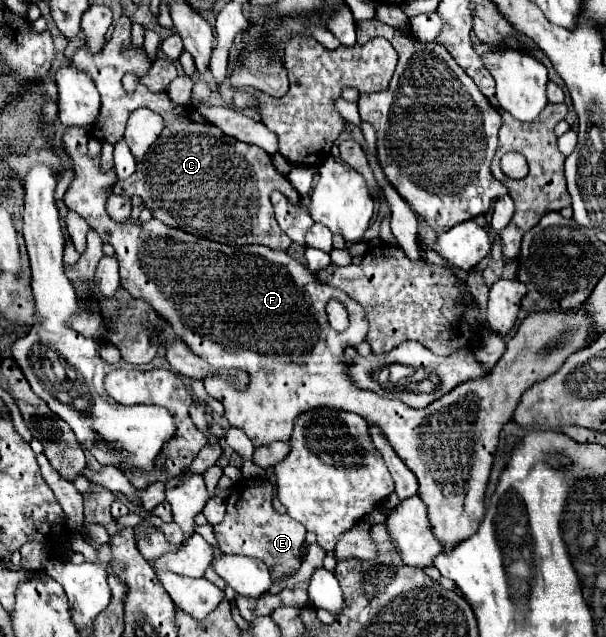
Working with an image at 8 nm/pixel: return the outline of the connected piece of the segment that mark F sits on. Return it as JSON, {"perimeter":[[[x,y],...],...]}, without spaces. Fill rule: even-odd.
{"perimeter":[[[65,128],[63,132],[63,152],[67,154],[71,168],[73,168],[73,180],[69,184],[69,190],[63,198],[65,206],[73,212],[77,212],[85,222],[99,232],[103,242],[111,244],[115,248],[115,256],[119,258],[119,272],[121,272],[121,286],[131,292],[135,298],[143,298],[149,302],[157,312],[165,318],[167,324],[171,324],[173,332],[203,360],[207,360],[215,370],[223,368],[243,368],[249,372],[251,382],[245,392],[235,390],[225,380],[217,376],[205,378],[205,390],[209,396],[219,400],[225,408],[225,418],[231,426],[241,428],[247,438],[253,442],[253,446],[271,444],[275,440],[287,442],[291,438],[293,420],[311,408],[317,406],[331,406],[349,410],[355,414],[361,414],[371,426],[379,426],[385,434],[385,438],[393,444],[393,450],[397,456],[409,466],[409,470],[419,480],[419,496],[427,506],[427,516],[433,534],[437,540],[441,540],[445,552],[453,544],[459,544],[461,540],[467,540],[477,532],[481,520],[485,518],[485,490],[491,476],[493,458],[499,444],[501,428],[511,420],[517,402],[521,394],[531,388],[535,382],[541,382],[555,374],[561,364],[567,360],[569,354],[581,350],[587,346],[589,336],[589,316],[581,312],[583,308],[575,312],[533,312],[529,314],[523,324],[519,326],[517,334],[507,342],[507,350],[501,356],[501,360],[495,364],[493,370],[489,370],[483,378],[473,378],[457,388],[453,388],[443,398],[435,400],[427,408],[415,410],[403,404],[401,400],[389,400],[381,398],[371,390],[361,390],[355,384],[351,384],[343,356],[347,346],[355,346],[365,340],[369,322],[365,316],[365,310],[361,304],[357,304],[351,296],[341,292],[339,288],[333,288],[329,284],[321,284],[313,274],[309,274],[309,268],[299,264],[295,258],[291,258],[283,250],[269,250],[265,246],[227,246],[219,242],[211,242],[199,236],[193,236],[189,232],[169,228],[161,224],[159,220],[149,220],[145,224],[141,222],[115,222],[105,210],[107,198],[113,190],[113,184],[117,182],[115,168],[101,170],[101,156],[91,158],[87,152],[88,133],[83,128]],[[331,298],[339,298],[349,312],[351,330],[335,332],[325,314],[325,306]]]}

